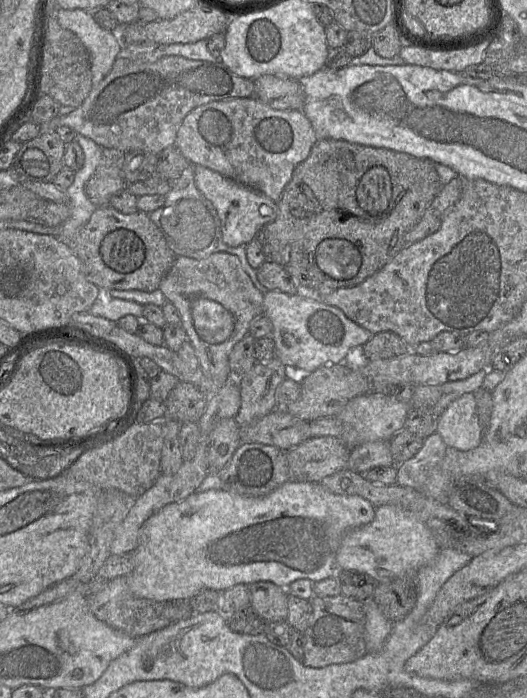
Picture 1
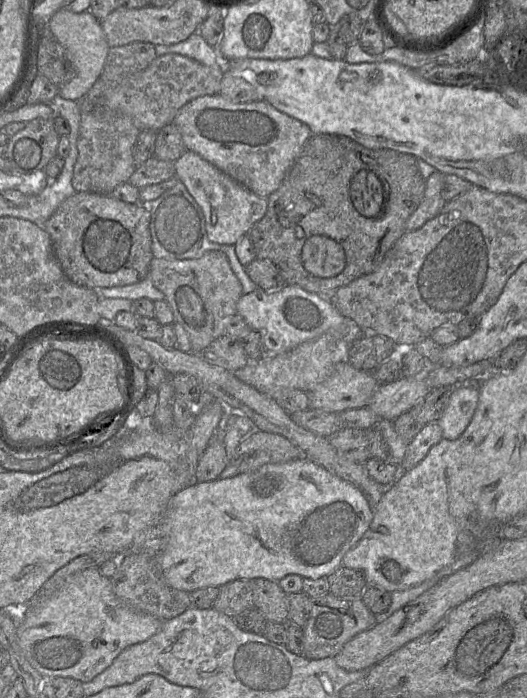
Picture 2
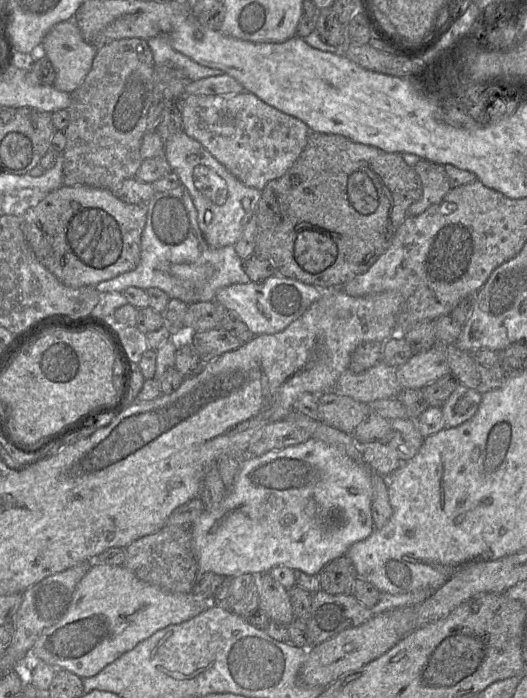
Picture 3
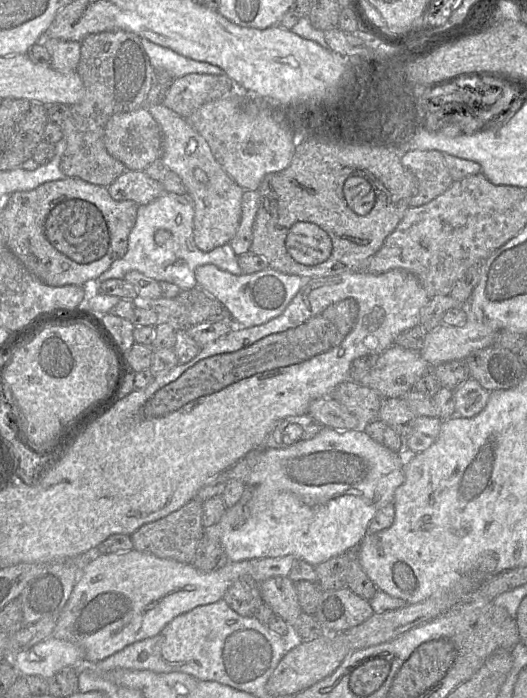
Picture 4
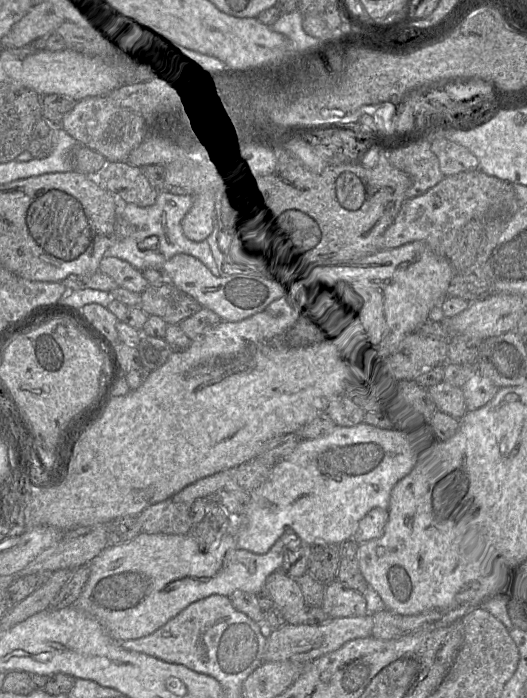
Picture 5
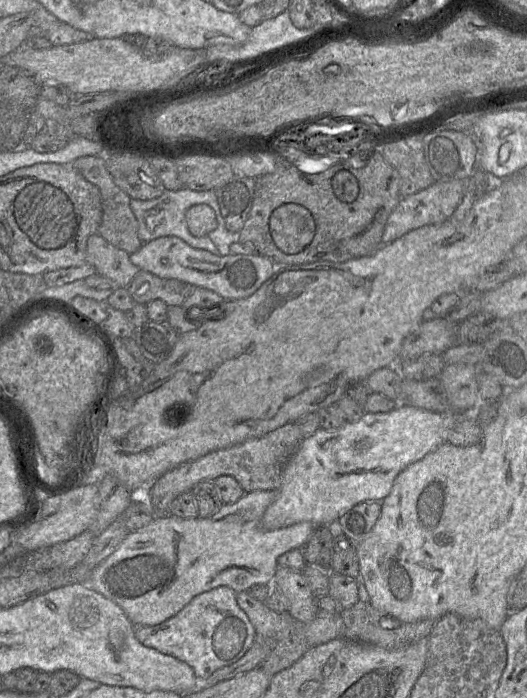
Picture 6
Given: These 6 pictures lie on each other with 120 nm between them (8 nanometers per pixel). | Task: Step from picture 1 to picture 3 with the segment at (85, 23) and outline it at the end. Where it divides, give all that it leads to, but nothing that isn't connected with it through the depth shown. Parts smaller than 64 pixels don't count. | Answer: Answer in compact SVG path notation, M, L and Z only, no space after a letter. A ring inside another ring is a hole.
M74 19L54 25L45 35L40 54L45 55L55 70L53 86L72 93L91 69L97 48L87 43Z

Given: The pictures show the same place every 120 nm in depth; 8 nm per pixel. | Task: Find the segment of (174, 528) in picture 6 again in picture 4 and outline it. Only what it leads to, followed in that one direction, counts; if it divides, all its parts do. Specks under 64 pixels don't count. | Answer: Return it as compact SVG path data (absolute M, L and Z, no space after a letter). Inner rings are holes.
M135 549L122 553L101 554L81 570L69 601L58 617L52 637L75 644L84 651L89 662L97 664L135 642L158 635L177 616L198 606L219 601L226 590L242 576L250 576L258 583L273 576L289 576L294 560L292 555L248 559L228 562L218 570L203 572L193 564L159 558Z

